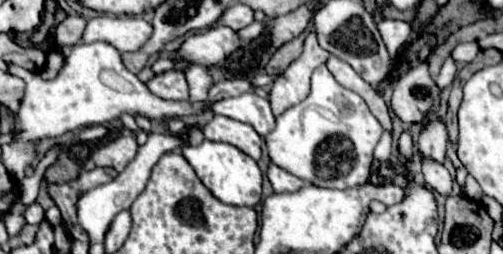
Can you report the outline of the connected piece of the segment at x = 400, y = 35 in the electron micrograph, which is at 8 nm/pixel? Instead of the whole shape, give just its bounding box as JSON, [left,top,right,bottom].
[377,21,411,57]

